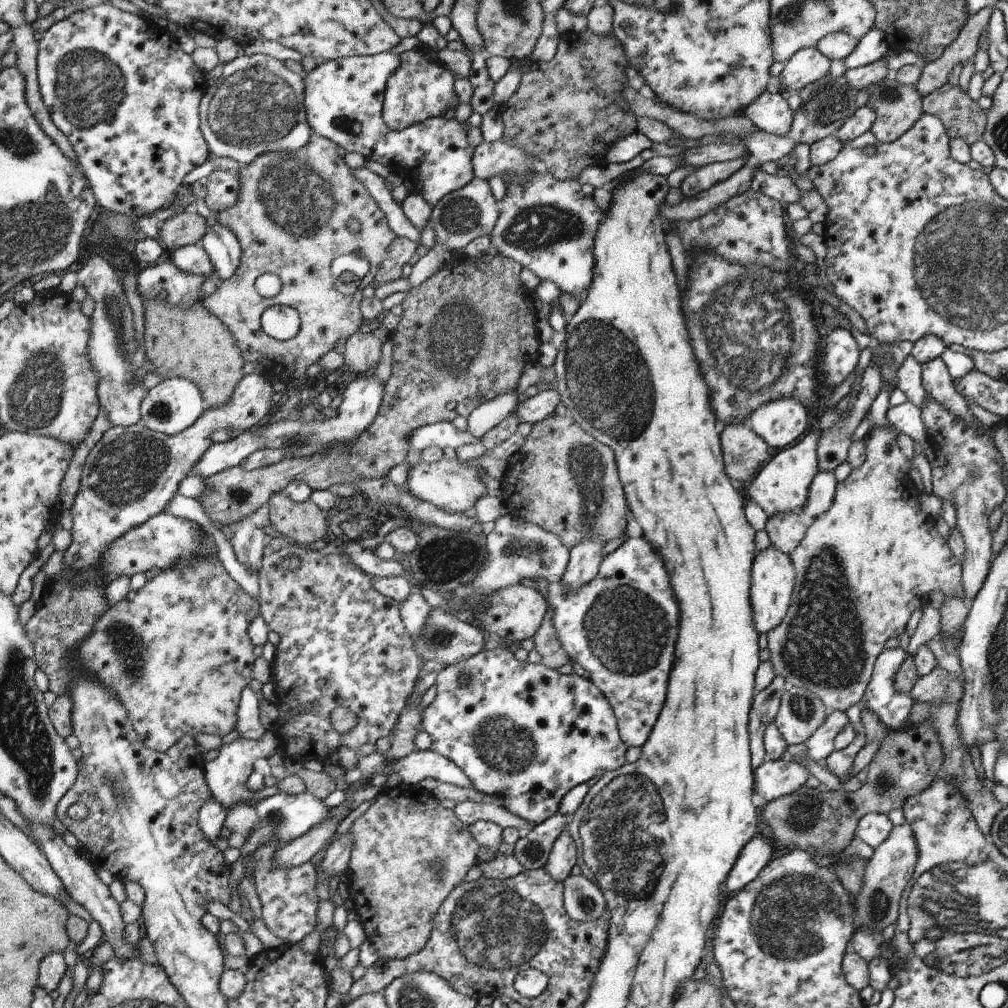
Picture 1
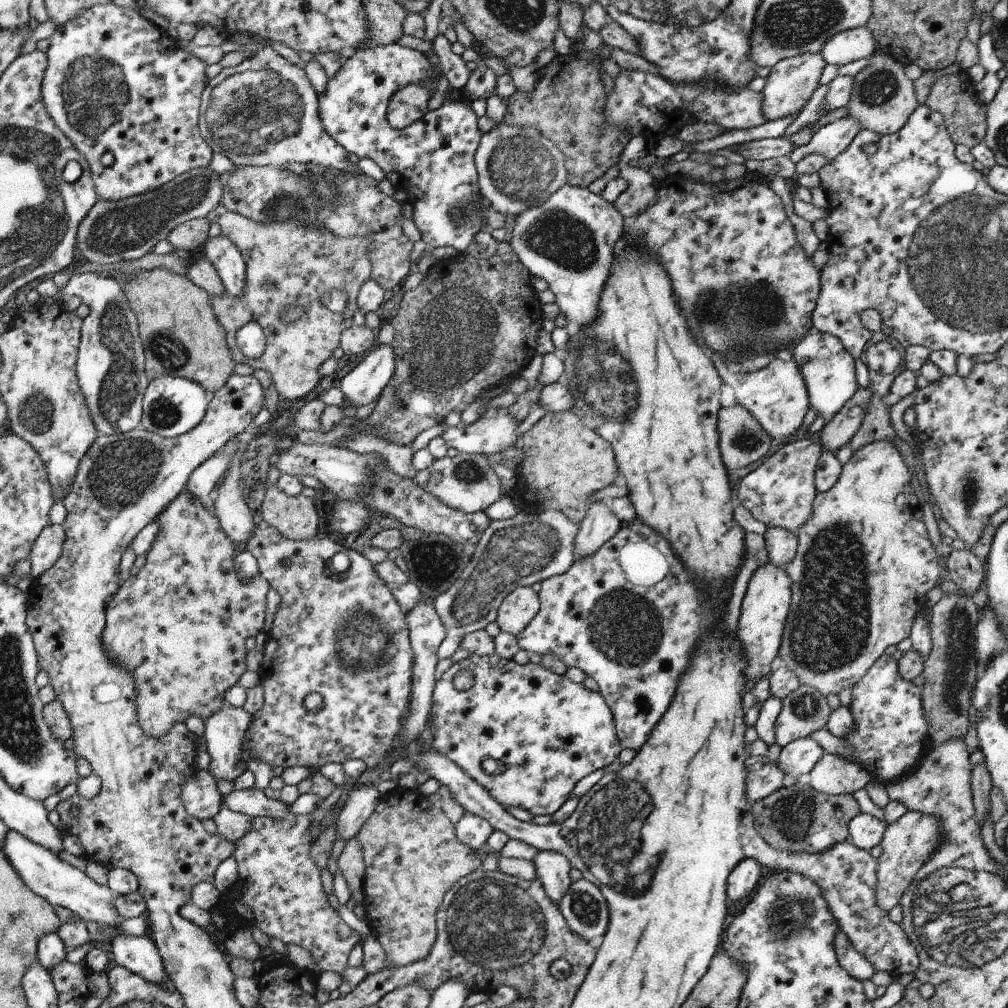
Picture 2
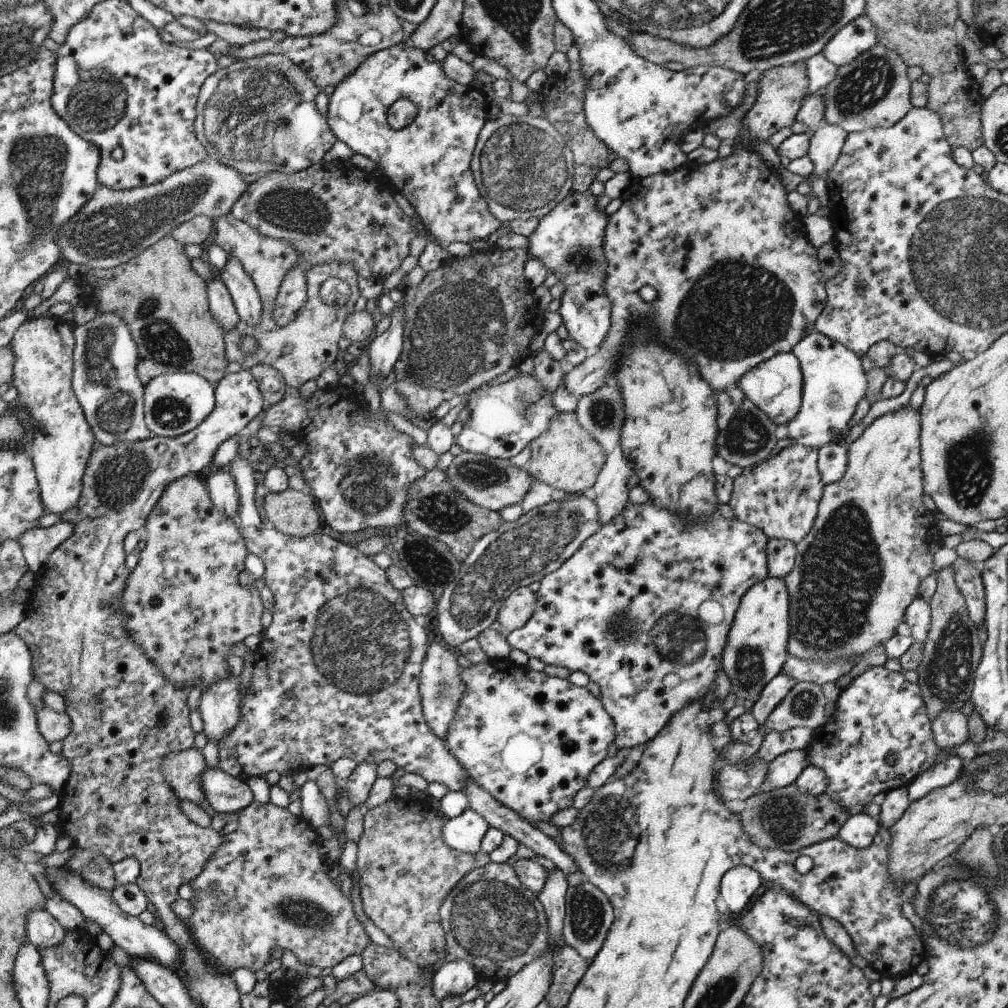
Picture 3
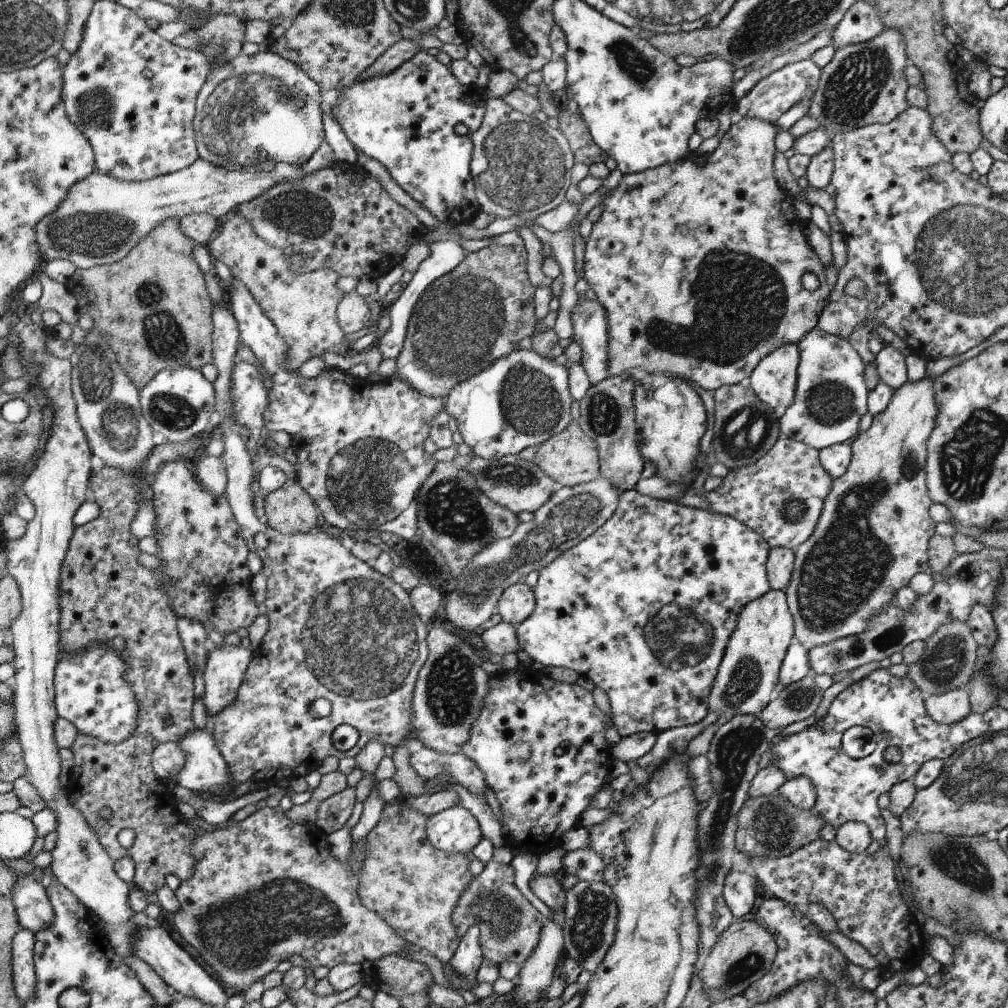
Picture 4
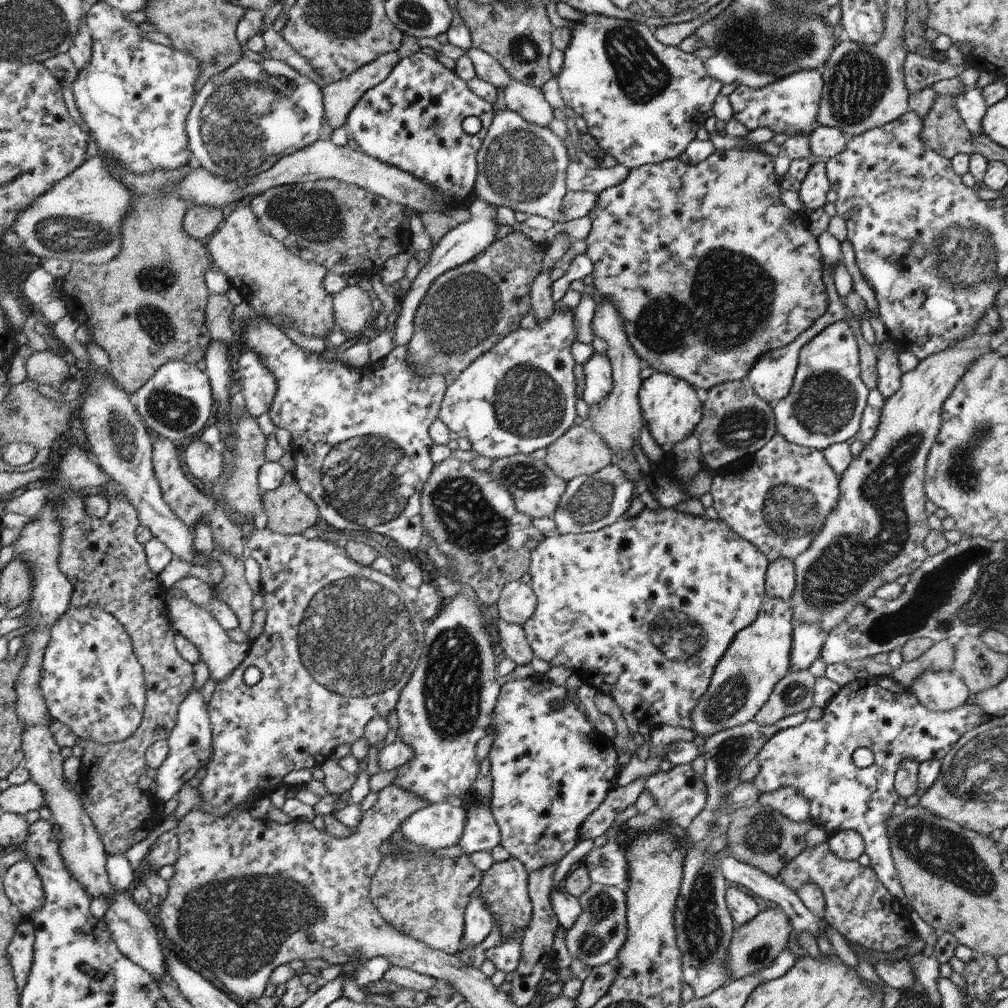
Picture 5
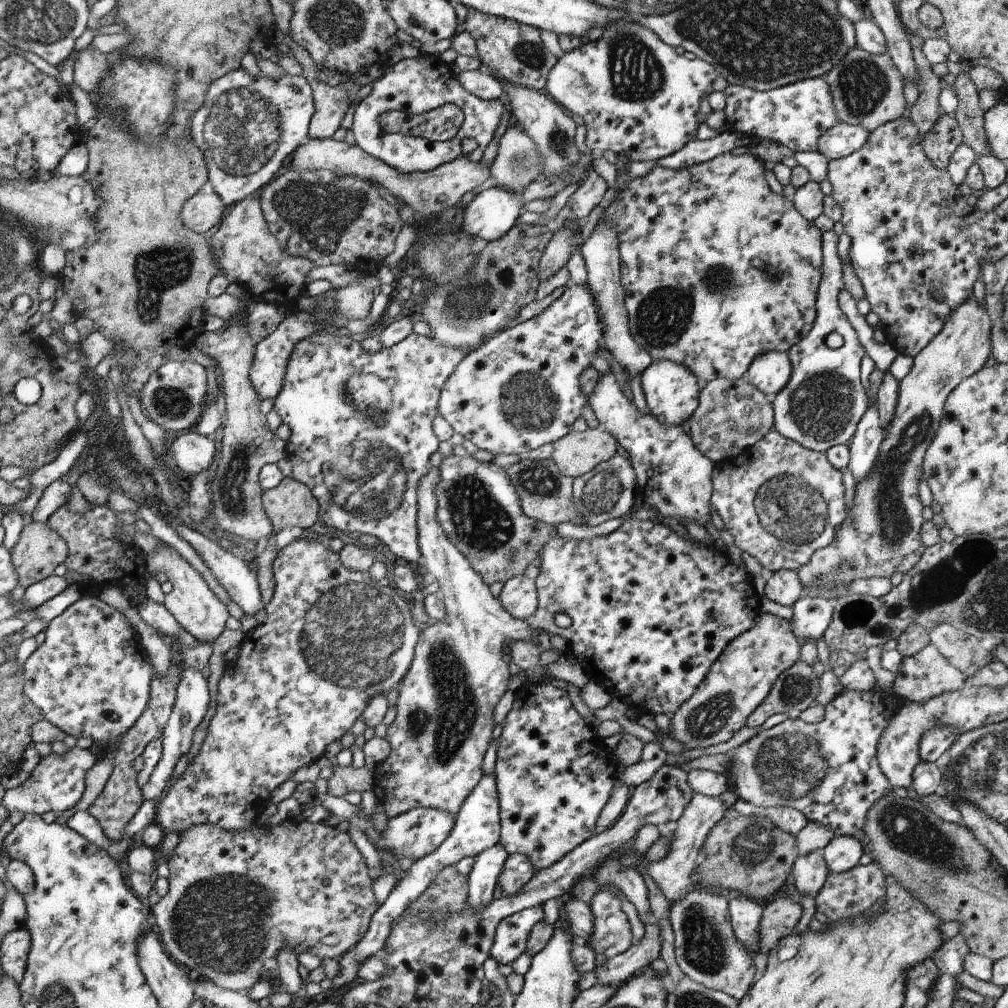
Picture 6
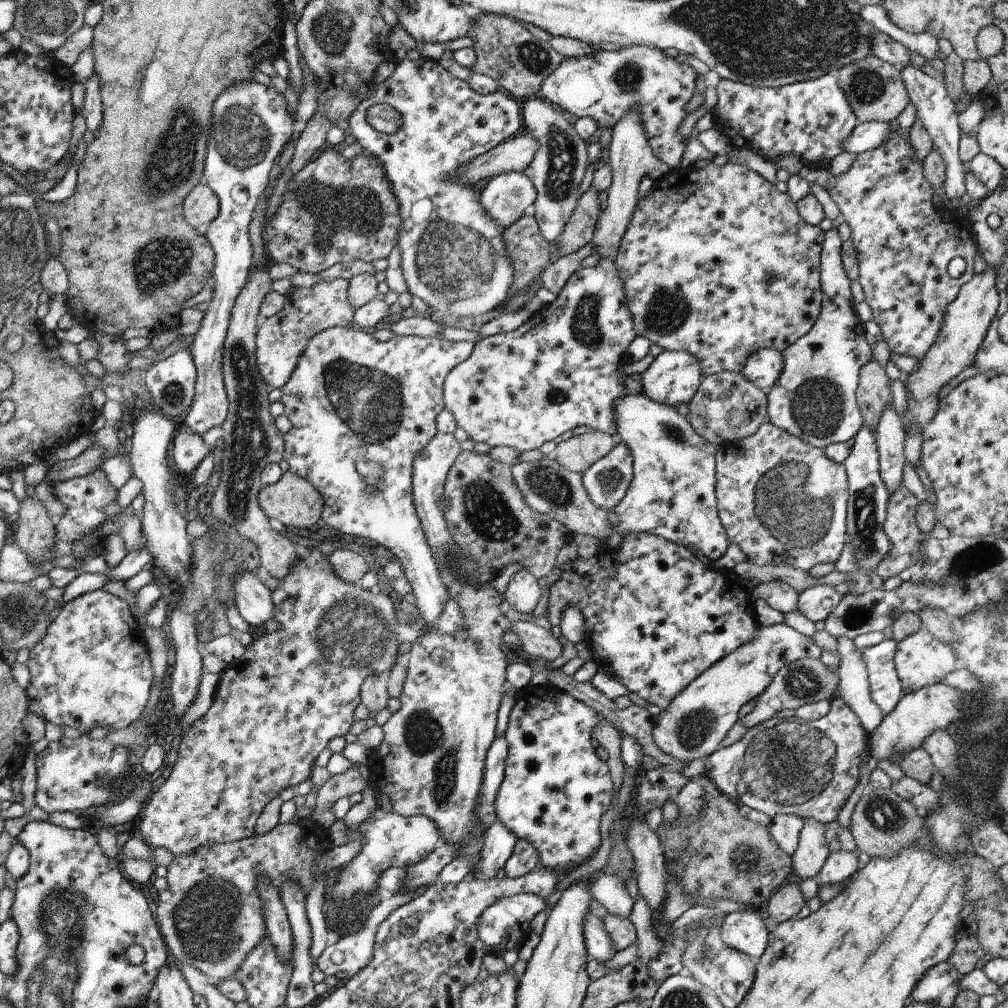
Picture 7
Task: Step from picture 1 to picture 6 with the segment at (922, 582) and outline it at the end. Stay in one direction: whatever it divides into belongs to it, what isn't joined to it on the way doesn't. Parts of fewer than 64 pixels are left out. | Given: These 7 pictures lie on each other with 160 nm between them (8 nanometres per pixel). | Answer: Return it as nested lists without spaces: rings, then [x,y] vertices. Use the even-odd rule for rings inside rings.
[[[973,295],[966,302],[962,302],[958,308],[950,310],[950,315],[946,316],[942,330],[913,358],[910,373],[899,382],[896,414],[894,414],[890,428],[885,430],[884,440],[882,440],[872,474],[868,474],[866,480],[856,484],[854,504],[848,512],[848,518],[845,518],[843,524],[840,524],[840,528],[837,528],[832,544],[814,552],[814,555],[808,560],[808,564],[797,571],[804,589],[802,596],[824,596],[828,600],[835,601],[845,594],[844,588],[850,582],[854,582],[856,578],[883,577],[890,579],[896,572],[906,575],[921,560],[927,549],[921,538],[922,524],[925,521],[922,514],[924,506],[918,491],[920,479],[923,478],[923,459],[940,427],[948,396],[954,391],[954,388],[958,387],[958,384],[962,383],[962,380],[979,372],[990,358],[990,336],[990,315],[986,306],[982,306]]]

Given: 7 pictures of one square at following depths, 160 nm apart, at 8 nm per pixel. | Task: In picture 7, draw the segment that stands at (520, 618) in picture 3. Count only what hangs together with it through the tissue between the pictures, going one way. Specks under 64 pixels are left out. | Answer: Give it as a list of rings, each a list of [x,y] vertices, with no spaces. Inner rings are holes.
[[[520,569],[512,575],[508,589],[503,593],[504,602],[513,609],[517,616],[521,613],[532,613],[542,598],[543,590],[537,578],[526,569]]]

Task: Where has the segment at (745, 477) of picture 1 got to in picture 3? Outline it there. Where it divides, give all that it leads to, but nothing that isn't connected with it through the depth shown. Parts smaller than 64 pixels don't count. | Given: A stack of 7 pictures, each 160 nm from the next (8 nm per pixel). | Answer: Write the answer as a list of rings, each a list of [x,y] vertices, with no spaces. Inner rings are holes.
[[[737,387],[724,392],[718,392],[716,428],[718,435],[714,440],[715,454],[726,462],[749,468],[764,461],[774,450],[776,438],[776,424],[752,400],[749,400],[742,390]]]

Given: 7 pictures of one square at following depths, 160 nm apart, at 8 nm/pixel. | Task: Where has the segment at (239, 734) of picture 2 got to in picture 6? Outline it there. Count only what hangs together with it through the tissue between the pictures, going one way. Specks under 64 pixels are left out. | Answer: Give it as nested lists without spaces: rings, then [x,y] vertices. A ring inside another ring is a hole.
[[[160,540],[155,551],[150,551],[146,556],[146,572],[156,574],[163,572],[172,584],[172,592],[164,596],[164,607],[178,621],[180,626],[190,633],[199,643],[212,642],[224,632],[229,612],[193,566],[182,558],[172,545]]]

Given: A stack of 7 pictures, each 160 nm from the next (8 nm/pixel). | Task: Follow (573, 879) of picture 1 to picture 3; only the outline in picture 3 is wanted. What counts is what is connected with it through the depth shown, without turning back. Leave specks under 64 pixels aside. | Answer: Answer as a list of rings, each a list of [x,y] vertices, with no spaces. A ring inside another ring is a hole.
[[[585,880],[578,886],[570,886],[565,895],[564,941],[586,962],[592,962],[600,952],[614,922],[614,912],[608,896]]]

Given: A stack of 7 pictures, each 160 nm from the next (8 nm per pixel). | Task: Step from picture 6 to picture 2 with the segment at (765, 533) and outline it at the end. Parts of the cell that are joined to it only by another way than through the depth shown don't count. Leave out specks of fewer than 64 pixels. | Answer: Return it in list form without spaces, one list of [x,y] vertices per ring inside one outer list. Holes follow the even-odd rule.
[[[809,436],[780,446],[756,470],[751,470],[736,484],[734,496],[737,504],[742,504],[767,527],[785,528],[796,533],[812,514],[813,502],[818,493],[815,472],[823,451],[818,440]]]

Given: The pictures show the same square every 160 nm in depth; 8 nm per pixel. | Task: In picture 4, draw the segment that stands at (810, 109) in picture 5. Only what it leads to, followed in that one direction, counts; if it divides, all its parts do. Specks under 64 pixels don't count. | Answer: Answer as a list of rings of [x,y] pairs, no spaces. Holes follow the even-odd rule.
[[[809,59],[789,64],[779,71],[759,80],[749,92],[737,102],[735,118],[756,117],[760,120],[776,122],[783,112],[797,104],[799,100],[810,99],[818,89],[821,68]]]

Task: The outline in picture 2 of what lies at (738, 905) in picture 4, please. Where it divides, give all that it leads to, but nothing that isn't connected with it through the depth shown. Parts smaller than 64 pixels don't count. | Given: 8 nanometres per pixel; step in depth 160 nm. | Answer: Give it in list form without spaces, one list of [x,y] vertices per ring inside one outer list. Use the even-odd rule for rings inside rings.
[[[753,858],[741,860],[728,875],[727,897],[732,902],[742,900],[748,894],[752,894],[759,885],[762,876],[761,864]]]

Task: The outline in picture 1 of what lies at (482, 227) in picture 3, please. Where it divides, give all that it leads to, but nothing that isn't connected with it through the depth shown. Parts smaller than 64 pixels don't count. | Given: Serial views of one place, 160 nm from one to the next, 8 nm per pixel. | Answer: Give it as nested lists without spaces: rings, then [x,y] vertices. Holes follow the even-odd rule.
[[[386,51],[377,55],[348,57],[326,61],[313,71],[304,73],[306,92],[305,103],[310,128],[317,135],[334,141],[344,153],[358,152],[368,160],[387,166],[390,172],[400,175],[404,180],[416,185],[422,196],[434,206],[444,196],[466,186],[473,175],[474,149],[468,144],[467,122],[458,122],[453,116],[434,117],[401,131],[394,131],[385,123],[383,117],[385,88],[389,76],[402,64],[400,55]]]

